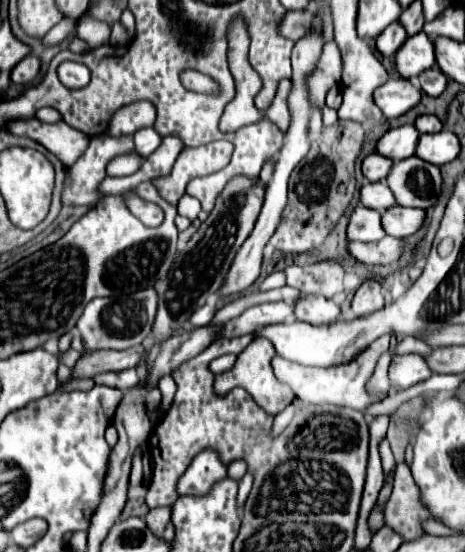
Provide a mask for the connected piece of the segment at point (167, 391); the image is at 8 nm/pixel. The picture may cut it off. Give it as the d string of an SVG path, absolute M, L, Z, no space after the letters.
M165 375L160 379L157 387L160 389L162 394L162 400L159 405L160 407L158 408L161 412L166 412L172 405L177 385L171 375Z

